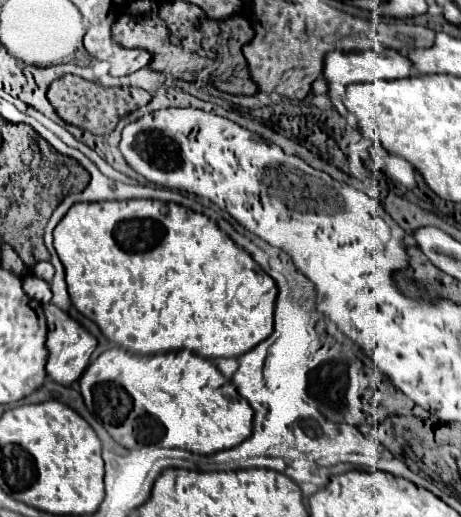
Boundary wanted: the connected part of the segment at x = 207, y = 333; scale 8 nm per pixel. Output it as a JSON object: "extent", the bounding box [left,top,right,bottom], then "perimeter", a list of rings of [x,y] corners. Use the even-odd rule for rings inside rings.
{"extent":[54,200,276,358],"perimeter":[[[128,200],[128,202],[82,202],[74,204],[74,208],[68,210],[64,220],[54,228],[54,248],[56,254],[64,266],[66,272],[66,284],[72,298],[72,304],[80,314],[90,318],[102,334],[114,342],[116,346],[134,352],[134,354],[162,354],[170,350],[182,350],[188,348],[192,352],[198,352],[202,358],[228,358],[228,356],[240,356],[246,354],[246,350],[252,350],[262,340],[266,340],[272,334],[272,318],[274,318],[274,302],[276,302],[276,284],[266,272],[258,268],[242,248],[238,248],[214,222],[210,222],[204,214],[188,210],[178,204],[168,204],[160,200]]]}

